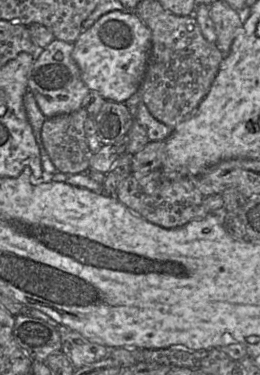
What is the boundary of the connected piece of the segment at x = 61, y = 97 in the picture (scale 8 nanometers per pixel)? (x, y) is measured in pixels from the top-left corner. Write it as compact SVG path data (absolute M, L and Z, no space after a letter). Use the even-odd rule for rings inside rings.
M54 39L46 48L38 51L29 78L28 90L32 92L46 118L71 113L83 105L83 100L90 92L82 80L81 72L72 57L74 43ZM56 53L62 53L60 61L55 60Z

